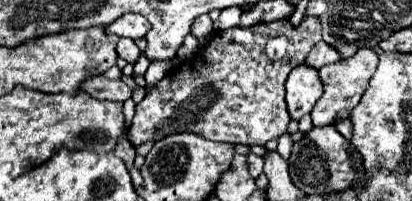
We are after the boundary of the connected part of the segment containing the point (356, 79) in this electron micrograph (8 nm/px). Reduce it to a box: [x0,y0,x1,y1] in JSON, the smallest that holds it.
[311,48,377,126]

